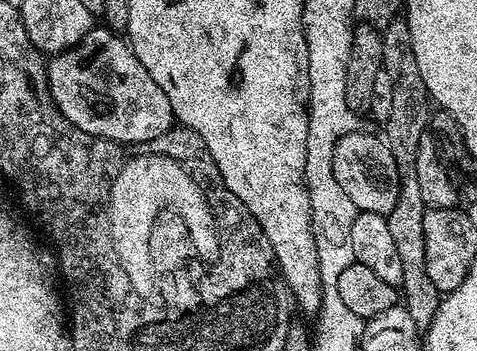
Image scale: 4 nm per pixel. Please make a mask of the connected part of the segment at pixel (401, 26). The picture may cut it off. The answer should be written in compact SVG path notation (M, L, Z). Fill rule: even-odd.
M403 16L395 17L380 34L382 39L382 63L390 83L394 83L393 107L382 132L384 142L392 153L396 163L398 198L392 211L386 216L387 227L393 242L397 246L397 254L401 258L402 285L400 295L404 308L410 314L415 326L420 330L428 329L437 314L442 295L434 287L430 277L425 273L425 239L423 238L422 219L426 208L419 190L417 155L418 144L428 131L430 121L431 97L428 96L422 75L419 74L418 59L414 55L414 43L410 39L410 27Z

